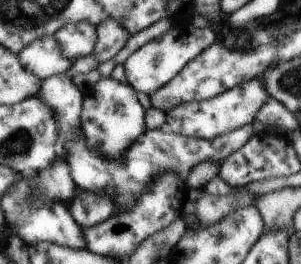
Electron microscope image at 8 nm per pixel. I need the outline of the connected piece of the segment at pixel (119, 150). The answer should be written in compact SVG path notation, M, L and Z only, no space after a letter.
M110 77L100 78L93 88L82 94L83 107L81 126L86 138L86 147L108 159L122 159L124 151L136 143L147 130L147 111L138 100L135 89Z

